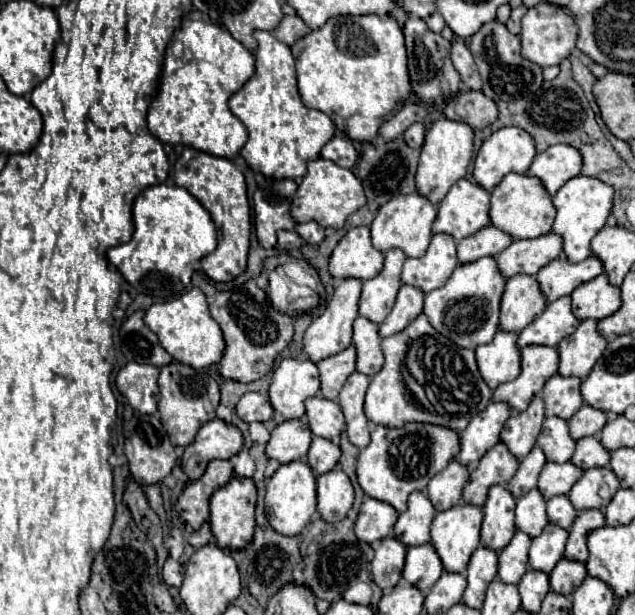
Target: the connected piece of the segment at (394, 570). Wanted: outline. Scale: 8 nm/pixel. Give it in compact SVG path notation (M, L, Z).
M386 537L374 547L376 553L372 559L372 579L382 591L388 591L402 579L406 547L396 537Z

